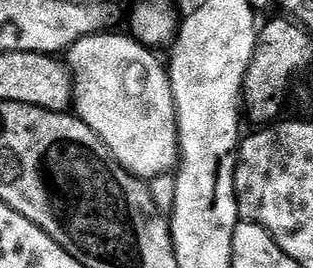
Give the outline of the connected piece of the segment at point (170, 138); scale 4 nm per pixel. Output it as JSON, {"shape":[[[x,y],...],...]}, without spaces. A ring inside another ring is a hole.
{"shape":[[[99,32],[88,38],[81,38],[68,51],[68,66],[74,79],[77,113],[106,141],[118,161],[134,176],[153,180],[157,174],[166,174],[171,169],[170,174],[179,165],[180,153],[177,104],[167,67],[163,63],[161,66],[154,55],[157,53],[151,52],[143,43],[110,33]]]}

